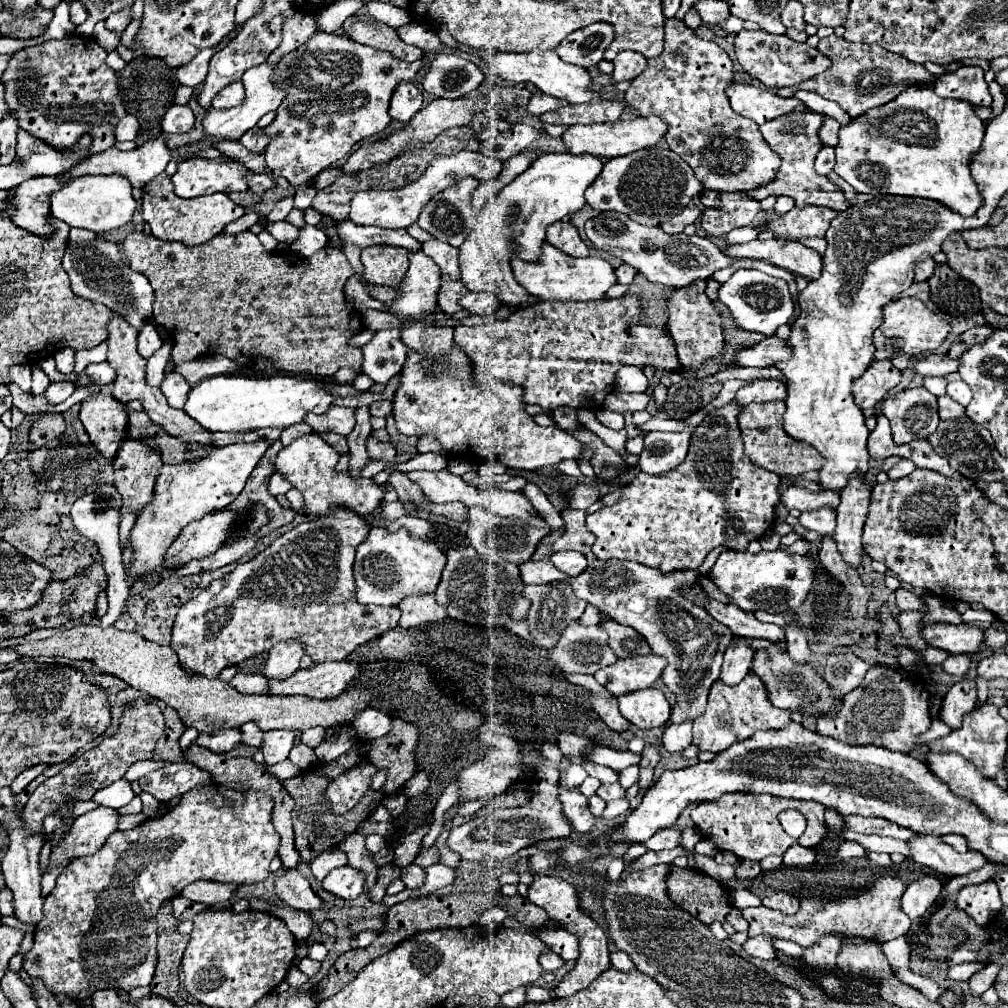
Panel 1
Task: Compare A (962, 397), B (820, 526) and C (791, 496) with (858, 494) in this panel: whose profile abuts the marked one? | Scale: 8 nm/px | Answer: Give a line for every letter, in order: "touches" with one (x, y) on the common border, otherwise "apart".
A: apart
B: touches (835, 523)
C: touches (838, 501)

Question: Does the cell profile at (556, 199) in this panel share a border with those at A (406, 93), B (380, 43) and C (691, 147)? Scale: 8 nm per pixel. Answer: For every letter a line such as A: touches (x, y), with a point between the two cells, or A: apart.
A: apart
B: apart
C: apart

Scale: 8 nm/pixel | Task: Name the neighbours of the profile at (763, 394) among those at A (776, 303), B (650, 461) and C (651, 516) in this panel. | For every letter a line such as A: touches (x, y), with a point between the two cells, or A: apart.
A: apart
B: apart
C: touches (738, 403)

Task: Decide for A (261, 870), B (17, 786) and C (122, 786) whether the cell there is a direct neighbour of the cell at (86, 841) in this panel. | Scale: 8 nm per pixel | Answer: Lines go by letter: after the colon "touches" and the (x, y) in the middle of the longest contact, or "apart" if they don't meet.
A: touches (92, 853)
B: apart
C: touches (108, 807)

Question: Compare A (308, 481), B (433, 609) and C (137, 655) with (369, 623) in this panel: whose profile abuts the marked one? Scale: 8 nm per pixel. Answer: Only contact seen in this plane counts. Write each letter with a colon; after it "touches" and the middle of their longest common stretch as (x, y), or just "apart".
A: touches (345, 507)
B: touches (400, 614)
C: touches (187, 670)

